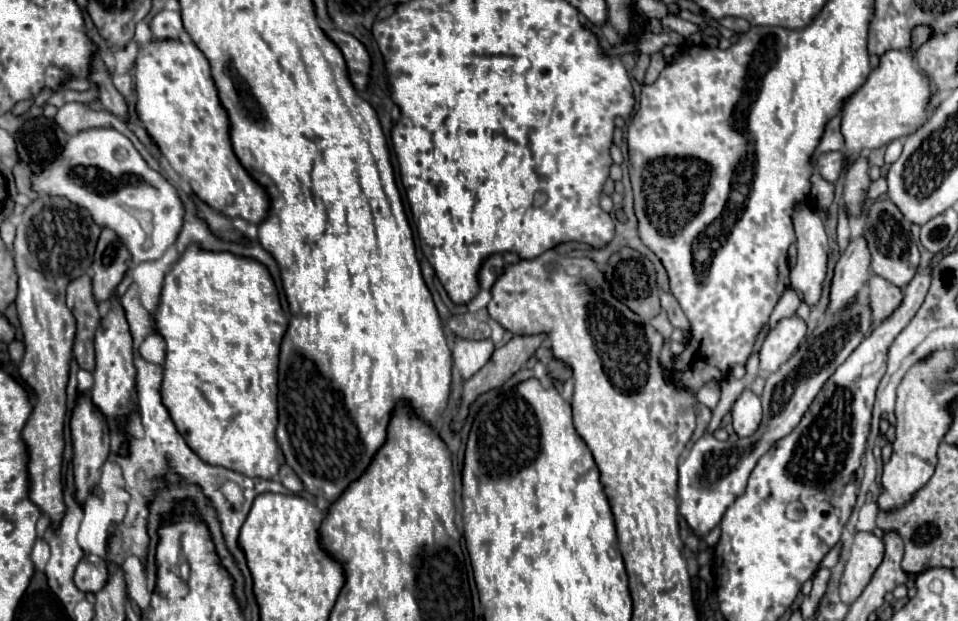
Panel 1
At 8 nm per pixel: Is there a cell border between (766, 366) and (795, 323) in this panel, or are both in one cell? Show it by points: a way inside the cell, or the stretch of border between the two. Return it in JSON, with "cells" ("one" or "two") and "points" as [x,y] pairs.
{"cells":"one","points":[[782,342]]}

